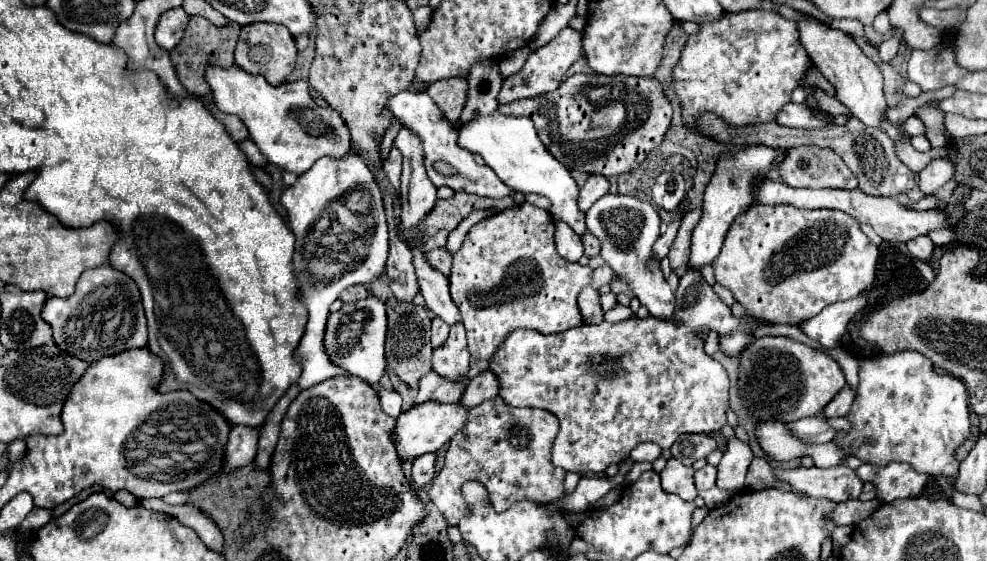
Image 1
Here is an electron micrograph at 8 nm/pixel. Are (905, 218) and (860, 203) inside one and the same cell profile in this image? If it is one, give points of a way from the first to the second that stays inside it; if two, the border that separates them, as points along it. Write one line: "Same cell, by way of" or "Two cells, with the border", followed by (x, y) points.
Same cell, by way of (883, 217)

